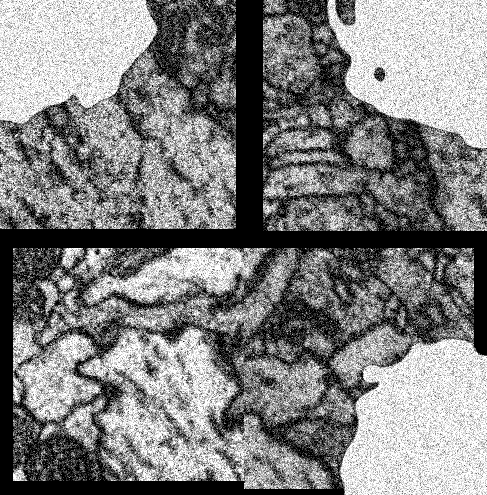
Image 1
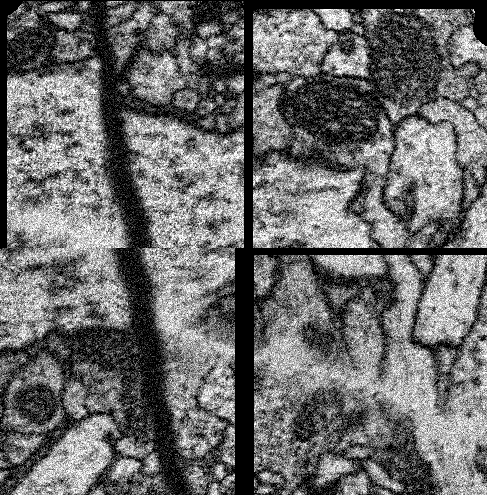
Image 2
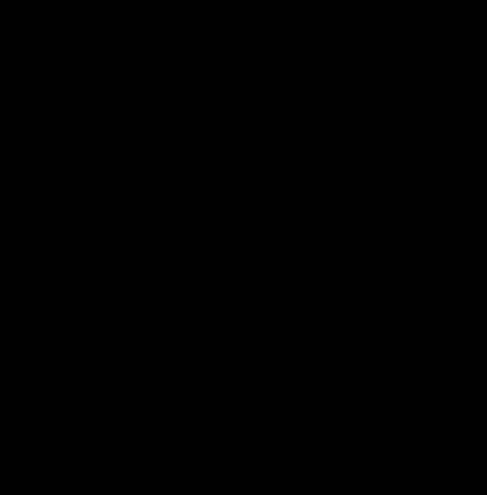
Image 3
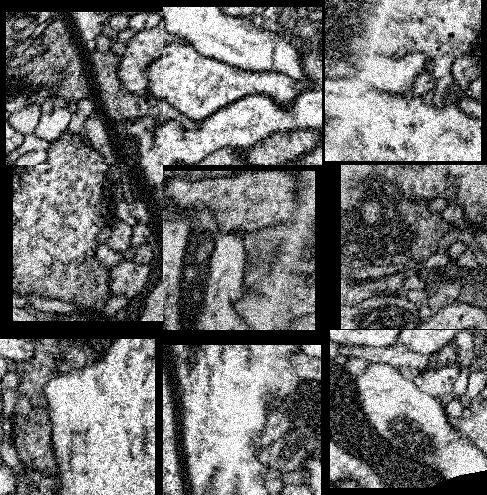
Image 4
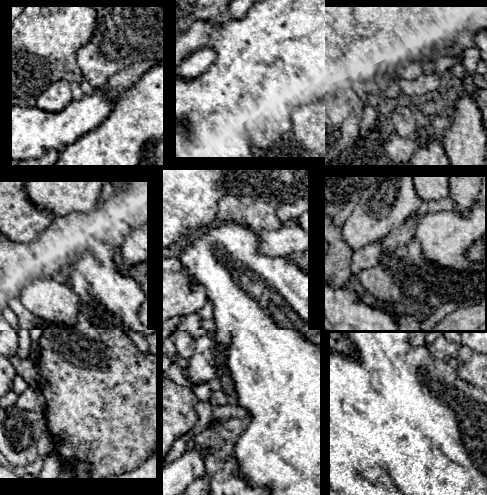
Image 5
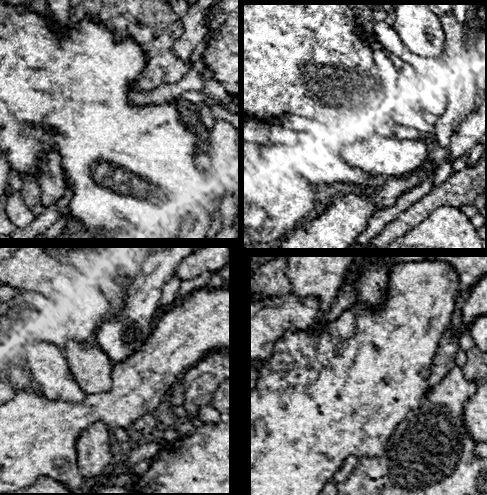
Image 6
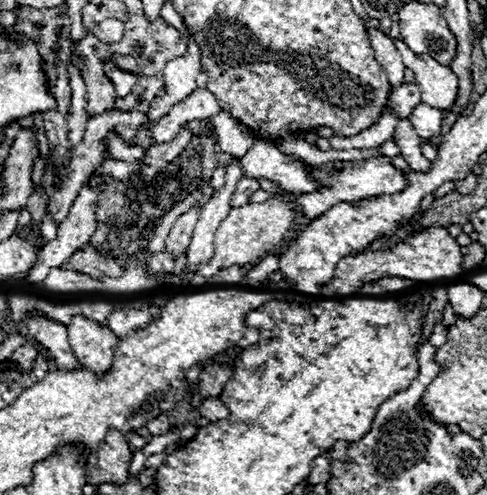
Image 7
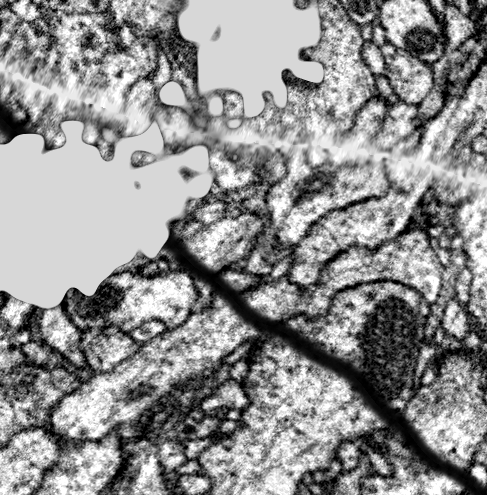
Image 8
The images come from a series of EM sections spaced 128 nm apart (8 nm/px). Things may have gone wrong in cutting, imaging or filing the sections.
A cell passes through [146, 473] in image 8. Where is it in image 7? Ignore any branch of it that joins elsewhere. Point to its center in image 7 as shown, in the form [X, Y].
[110, 465]

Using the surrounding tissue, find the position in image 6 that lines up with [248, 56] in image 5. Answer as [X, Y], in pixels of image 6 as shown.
[324, 427]

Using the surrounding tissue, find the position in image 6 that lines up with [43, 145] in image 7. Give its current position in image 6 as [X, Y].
[30, 124]

